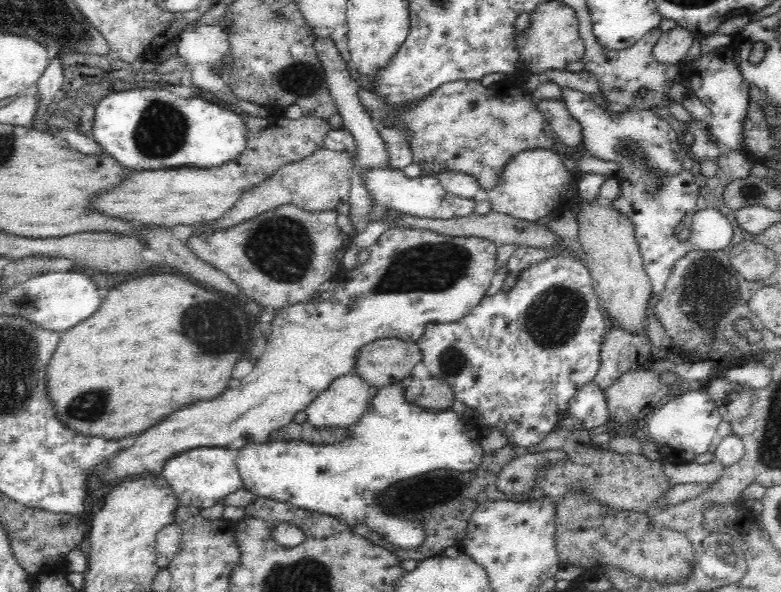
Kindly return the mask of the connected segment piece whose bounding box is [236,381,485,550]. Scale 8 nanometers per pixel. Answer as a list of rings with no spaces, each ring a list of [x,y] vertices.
[[[406,381],[385,386],[372,398],[369,407],[356,424],[349,427],[349,439],[331,445],[312,445],[306,441],[266,441],[248,443],[237,455],[237,469],[242,477],[243,491],[256,497],[289,503],[301,509],[328,514],[346,525],[366,525],[382,539],[402,550],[417,549],[426,538],[420,521],[391,514],[378,502],[378,494],[398,481],[430,472],[450,469],[463,472],[478,468],[485,452],[481,443],[471,437],[475,432],[469,418],[454,411],[434,411],[409,403],[404,398]]]

